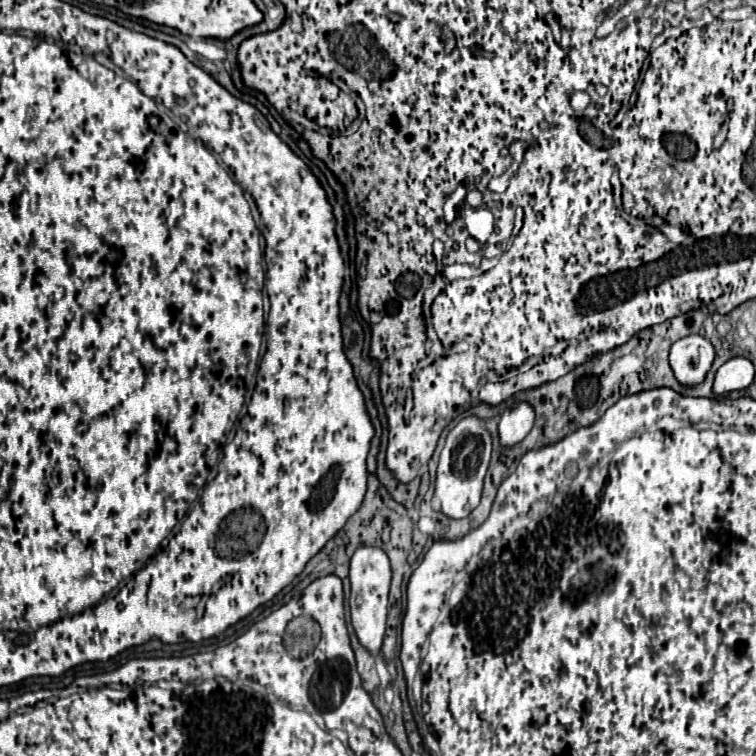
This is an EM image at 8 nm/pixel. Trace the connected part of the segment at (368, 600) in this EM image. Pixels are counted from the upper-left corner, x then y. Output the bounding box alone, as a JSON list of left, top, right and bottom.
[350,544,392,652]

